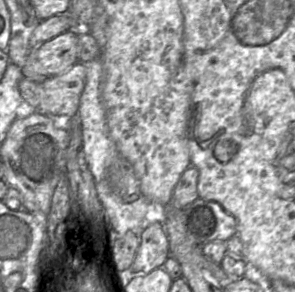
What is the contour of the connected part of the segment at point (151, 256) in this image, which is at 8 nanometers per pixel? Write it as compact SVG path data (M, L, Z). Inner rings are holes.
M152 223L140 231L140 245L131 269L134 272L148 274L162 268L170 256L167 233L162 223Z

